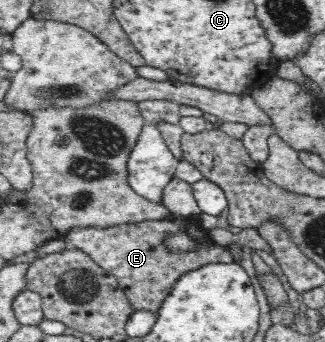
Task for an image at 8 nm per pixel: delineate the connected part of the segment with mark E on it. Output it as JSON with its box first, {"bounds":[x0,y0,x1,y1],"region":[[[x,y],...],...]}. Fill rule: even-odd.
{"bounds":[65,218,232,314],"region":[[[172,218],[172,220],[145,220],[136,221],[134,224],[112,225],[110,228],[72,228],[66,234],[65,240],[71,248],[81,249],[104,270],[113,274],[120,284],[126,297],[134,309],[150,311],[156,314],[160,310],[164,298],[170,294],[172,283],[185,275],[188,271],[204,267],[205,264],[230,263],[232,258],[224,248],[210,248],[199,250],[202,245],[207,245],[206,240],[197,240],[199,245],[193,251],[172,253],[166,249],[166,238],[170,234],[180,232],[183,226],[190,226],[190,230],[200,230],[196,220]]]}

